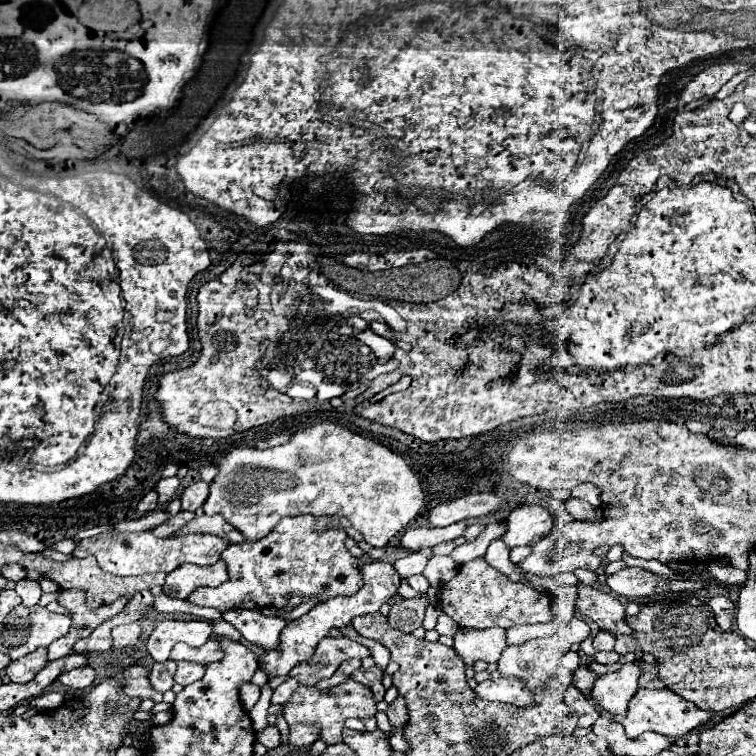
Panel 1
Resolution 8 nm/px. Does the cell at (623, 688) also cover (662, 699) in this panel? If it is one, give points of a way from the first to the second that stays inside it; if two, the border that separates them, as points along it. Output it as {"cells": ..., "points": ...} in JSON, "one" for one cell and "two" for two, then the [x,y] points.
{"cells":"two","points":[[611,715],[627,714],[629,702],[631,701],[631,698],[635,696],[639,688]]}

